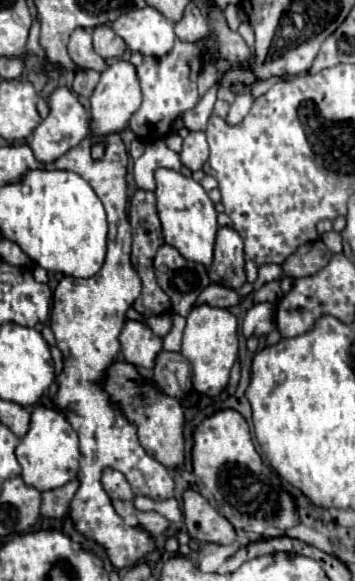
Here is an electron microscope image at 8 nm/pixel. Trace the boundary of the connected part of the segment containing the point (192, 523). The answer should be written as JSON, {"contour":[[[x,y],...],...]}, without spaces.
{"contour":[[[193,489],[183,491],[183,521],[189,535],[197,541],[231,545],[235,541],[235,529],[231,523],[209,505],[203,495]]]}

